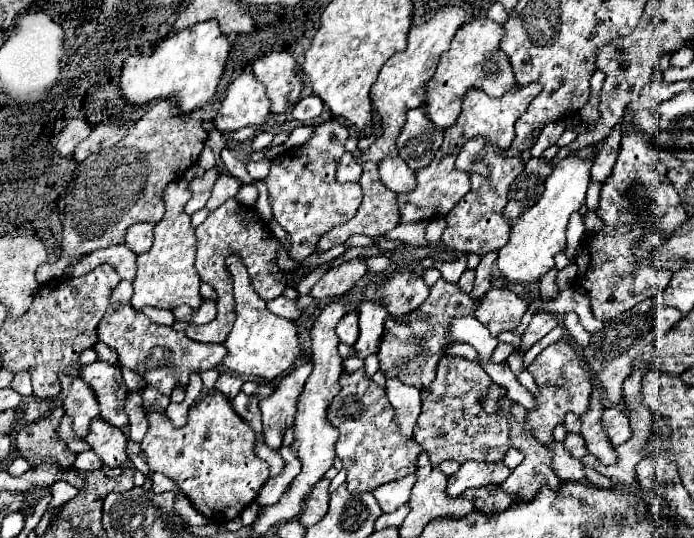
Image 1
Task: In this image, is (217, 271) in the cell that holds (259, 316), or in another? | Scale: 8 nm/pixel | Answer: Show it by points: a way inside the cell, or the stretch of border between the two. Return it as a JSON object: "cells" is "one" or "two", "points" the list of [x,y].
{"cells":"two","points":[[236,320],[236,313],[234,313],[234,280],[225,262],[225,260],[230,256]]}

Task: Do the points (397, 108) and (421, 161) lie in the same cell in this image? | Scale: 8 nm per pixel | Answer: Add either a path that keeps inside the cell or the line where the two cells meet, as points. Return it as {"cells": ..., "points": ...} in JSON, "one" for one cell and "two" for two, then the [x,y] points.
{"cells":"two","points":[[398,155],[396,141],[399,137],[399,134],[401,133],[401,130],[403,129],[403,126],[405,125],[407,112],[415,108],[424,107]]}

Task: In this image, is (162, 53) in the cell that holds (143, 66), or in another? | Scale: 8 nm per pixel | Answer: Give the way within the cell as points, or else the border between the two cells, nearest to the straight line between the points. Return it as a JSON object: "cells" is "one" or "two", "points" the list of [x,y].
{"cells":"one","points":[[153,64]]}

